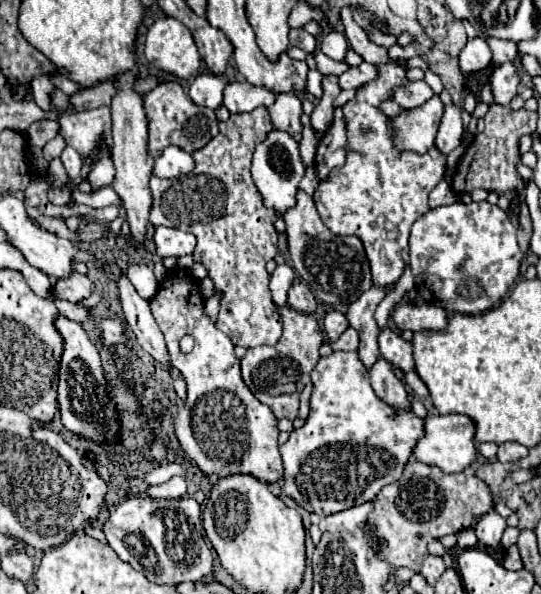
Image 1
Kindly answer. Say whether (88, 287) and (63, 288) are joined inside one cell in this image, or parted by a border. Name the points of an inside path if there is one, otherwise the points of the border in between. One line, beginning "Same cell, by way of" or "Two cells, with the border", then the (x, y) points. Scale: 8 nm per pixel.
Same cell, by way of (75, 285)

